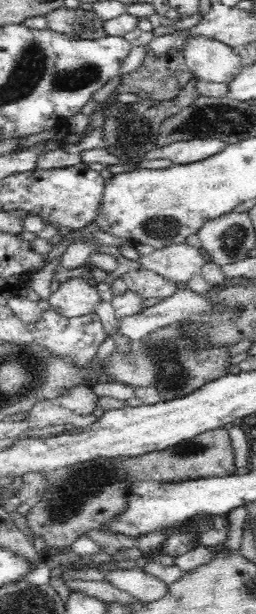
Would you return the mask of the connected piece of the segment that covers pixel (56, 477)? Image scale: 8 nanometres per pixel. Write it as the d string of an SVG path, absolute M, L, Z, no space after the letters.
M228 427L203 431L196 437L184 439L176 445L170 445L163 450L130 454L129 456L96 456L87 460L72 462L67 466L58 466L54 469L40 471L40 488L36 493L34 503L24 513L24 529L30 533L32 541L42 541L48 551L52 553L69 550L80 537L86 537L90 531L112 533L112 525L128 513L130 509L130 485L138 483L157 483L158 485L178 485L184 481L194 479L208 479L209 477L226 477L235 473L234 458L231 449L231 440Z

